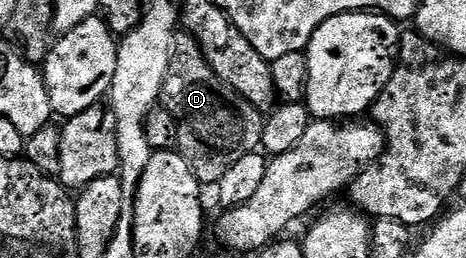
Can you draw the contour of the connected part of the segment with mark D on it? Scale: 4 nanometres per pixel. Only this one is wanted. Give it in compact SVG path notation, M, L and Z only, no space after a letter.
M186 31L176 32L171 42L161 105L177 123L178 152L204 186L214 186L237 159L262 146L264 114L216 75L199 44Z

